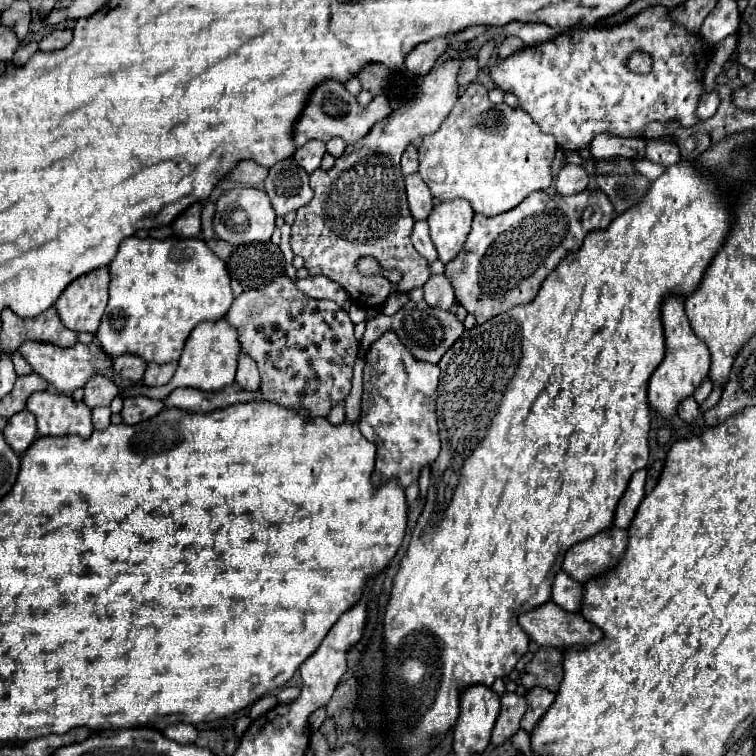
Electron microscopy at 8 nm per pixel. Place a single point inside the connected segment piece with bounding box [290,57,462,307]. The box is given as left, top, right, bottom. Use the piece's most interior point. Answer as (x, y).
(359, 208)

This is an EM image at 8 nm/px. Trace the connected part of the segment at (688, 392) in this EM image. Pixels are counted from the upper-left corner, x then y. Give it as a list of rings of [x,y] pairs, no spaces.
[[[668,297],[664,301],[662,323],[664,323],[664,335],[666,335],[666,357],[650,377],[648,403],[656,413],[660,413],[666,419],[672,419],[678,413],[680,403],[686,397],[692,397],[694,391],[708,379],[710,353],[706,349],[706,345],[694,335],[690,323],[688,323],[688,317],[684,313],[682,297]]]

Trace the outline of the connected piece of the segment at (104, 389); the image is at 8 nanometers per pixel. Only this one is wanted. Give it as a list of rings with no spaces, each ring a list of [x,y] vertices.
[[[94,375],[92,379],[88,379],[88,385],[84,387],[84,403],[94,407],[104,407],[110,405],[110,401],[118,395],[118,387],[112,379],[108,377],[100,377]]]

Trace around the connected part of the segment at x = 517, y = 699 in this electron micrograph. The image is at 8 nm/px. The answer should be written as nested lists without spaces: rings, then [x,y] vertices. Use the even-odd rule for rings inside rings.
[[[504,691],[502,695],[502,711],[496,719],[494,731],[492,731],[492,745],[502,745],[508,737],[512,737],[518,729],[520,729],[520,719],[526,713],[526,699],[512,693],[512,691]]]

